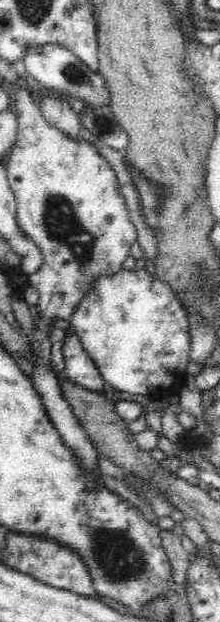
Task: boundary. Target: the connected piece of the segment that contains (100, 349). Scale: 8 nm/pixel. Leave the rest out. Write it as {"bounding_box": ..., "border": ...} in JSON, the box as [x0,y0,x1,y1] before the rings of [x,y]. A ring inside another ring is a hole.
{"bounding_box":[69,270,189,401],"border":[[[121,270],[118,274],[107,276],[96,281],[95,289],[89,293],[87,299],[79,304],[79,307],[75,310],[75,313],[69,320],[70,327],[79,336],[83,349],[94,359],[95,365],[98,367],[102,378],[107,383],[108,392],[125,391],[129,395],[146,395],[148,398],[159,401],[166,401],[168,396],[171,396],[181,390],[183,387],[189,385],[186,382],[184,376],[185,366],[189,363],[189,322],[187,322],[187,316],[185,316],[185,310],[181,307],[181,303],[175,297],[175,293],[170,289],[167,283],[161,281],[157,277],[151,276],[146,270]]]}

